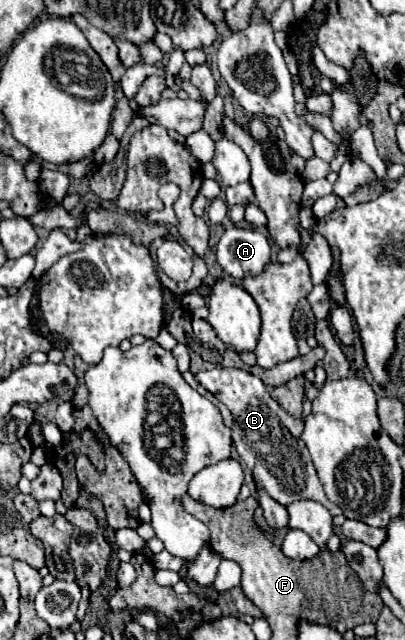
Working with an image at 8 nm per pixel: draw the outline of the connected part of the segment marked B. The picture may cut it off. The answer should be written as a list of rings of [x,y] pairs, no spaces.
[[[214,367],[210,371],[196,373],[196,379],[210,393],[220,393],[218,401],[222,401],[234,413],[232,441],[240,459],[252,471],[254,483],[260,489],[264,489],[274,501],[278,501],[284,507],[288,507],[292,501],[312,499],[322,503],[332,515],[342,515],[342,509],[326,499],[310,453],[304,441],[300,439],[304,421],[288,415],[270,395],[266,395],[268,387],[260,381],[260,377],[234,367]]]

